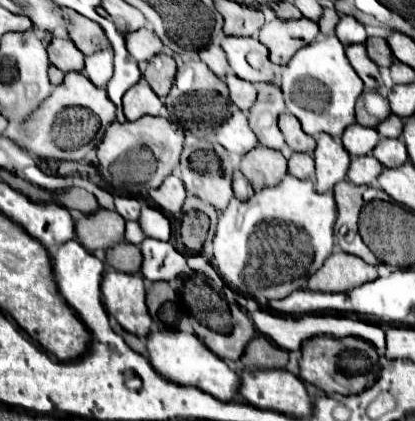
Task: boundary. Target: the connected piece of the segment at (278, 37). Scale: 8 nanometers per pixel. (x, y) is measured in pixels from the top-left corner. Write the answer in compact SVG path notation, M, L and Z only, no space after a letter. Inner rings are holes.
M307 18L299 20L271 20L267 22L261 32L259 40L269 48L269 58L275 64L287 64L293 54L311 44L315 36L319 34L317 22L311 22Z

